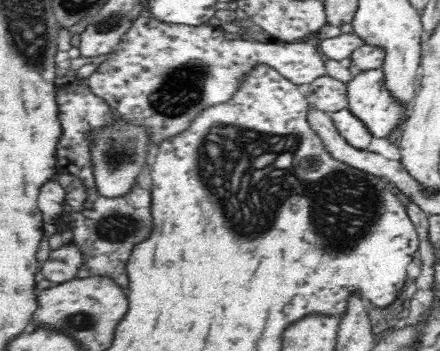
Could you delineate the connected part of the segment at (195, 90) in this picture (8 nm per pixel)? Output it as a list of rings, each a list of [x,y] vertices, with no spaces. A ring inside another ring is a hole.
[[[137,18],[127,33],[122,37],[114,50],[109,53],[109,58],[97,66],[97,70],[91,74],[86,83],[93,95],[103,99],[111,112],[114,120],[125,121],[131,125],[139,125],[146,130],[148,136],[147,145],[150,151],[150,162],[161,142],[175,138],[177,134],[185,132],[192,124],[193,118],[216,104],[226,103],[241,86],[245,77],[257,66],[269,66],[278,74],[289,79],[291,83],[300,85],[310,83],[326,75],[325,62],[319,46],[318,34],[309,36],[308,40],[296,43],[261,42],[248,40],[245,37],[239,40],[229,40],[226,32],[220,27],[212,27],[209,24],[200,26],[171,25],[157,21],[155,18]]]

